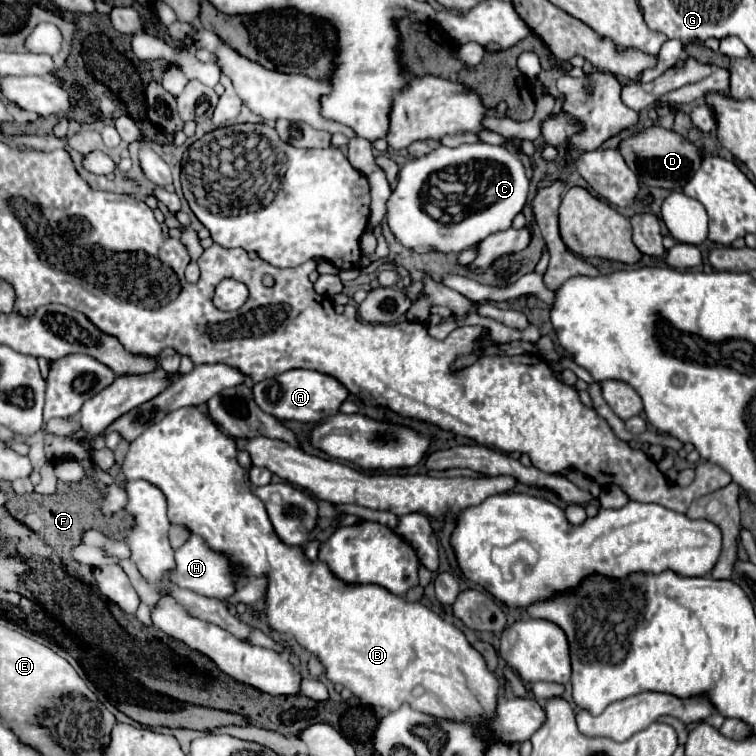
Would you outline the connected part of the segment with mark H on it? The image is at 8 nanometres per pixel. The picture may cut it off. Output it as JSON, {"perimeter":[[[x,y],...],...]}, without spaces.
{"perimeter":[[[191,535],[179,549],[175,549],[175,567],[169,573],[165,573],[165,577],[177,587],[215,599],[227,599],[235,593],[239,583],[239,579],[233,575],[233,567],[229,567],[229,559],[225,559],[225,555],[221,553],[209,551],[209,547],[205,547],[205,543],[197,539],[197,535]]]}

